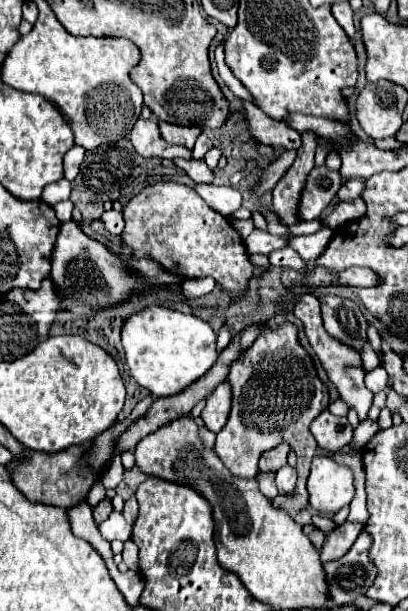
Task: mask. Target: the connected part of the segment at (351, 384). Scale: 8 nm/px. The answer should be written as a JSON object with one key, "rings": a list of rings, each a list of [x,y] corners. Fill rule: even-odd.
{"rings":[[[303,295],[297,305],[295,305],[295,311],[293,315],[303,323],[303,331],[305,331],[305,337],[309,339],[309,345],[313,347],[313,351],[317,353],[323,369],[327,371],[329,379],[333,381],[333,385],[337,387],[341,399],[357,411],[359,415],[359,421],[365,421],[367,419],[367,411],[369,411],[369,389],[365,387],[363,383],[363,369],[361,369],[361,357],[355,349],[349,349],[347,345],[341,345],[341,341],[337,341],[335,337],[329,337],[329,333],[325,331],[323,327],[323,319],[321,319],[321,311],[319,311],[319,301],[315,295]]]}

